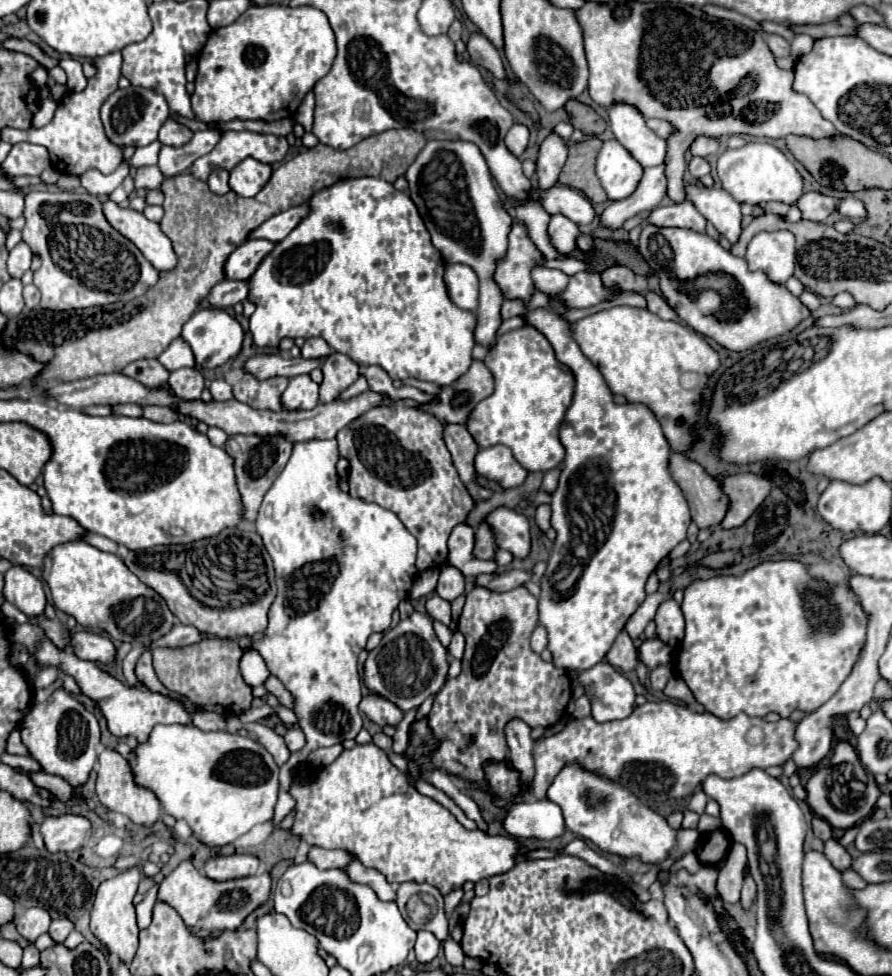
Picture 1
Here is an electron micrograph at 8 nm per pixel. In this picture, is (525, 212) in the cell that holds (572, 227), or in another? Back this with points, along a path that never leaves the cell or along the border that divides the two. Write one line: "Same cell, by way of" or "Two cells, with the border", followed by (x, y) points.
Two cells, with the border (550, 216), (550, 221), (548, 224), (549, 241), (550, 244), (557, 250), (557, 253), (560, 254), (560, 256), (563, 259)

